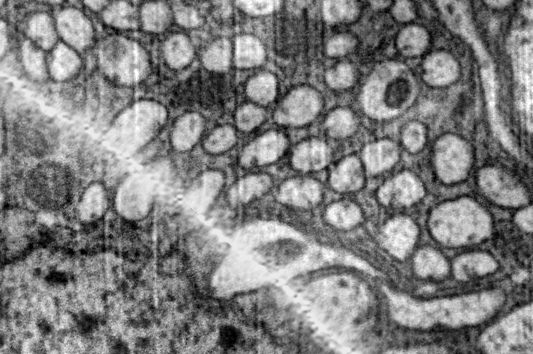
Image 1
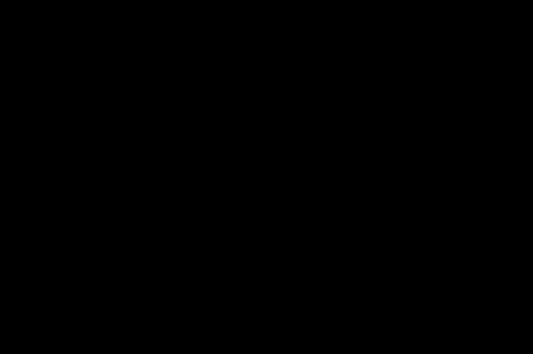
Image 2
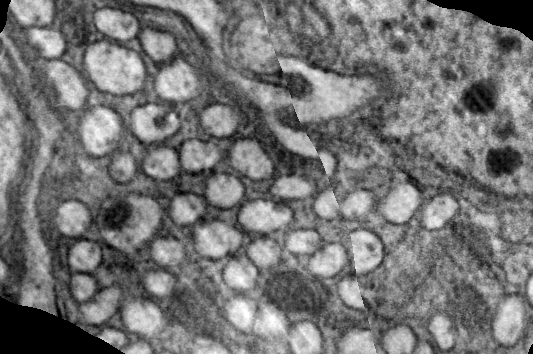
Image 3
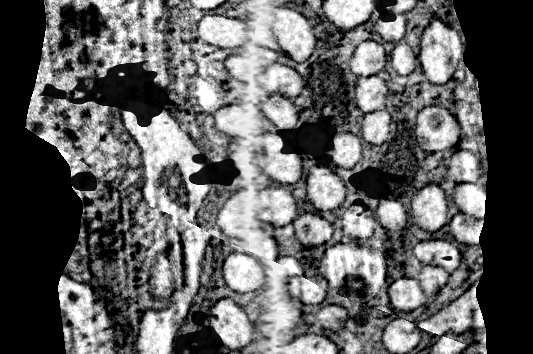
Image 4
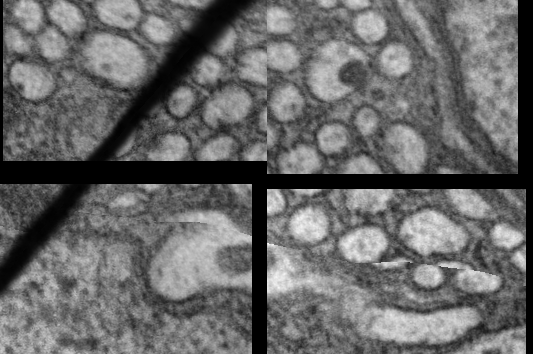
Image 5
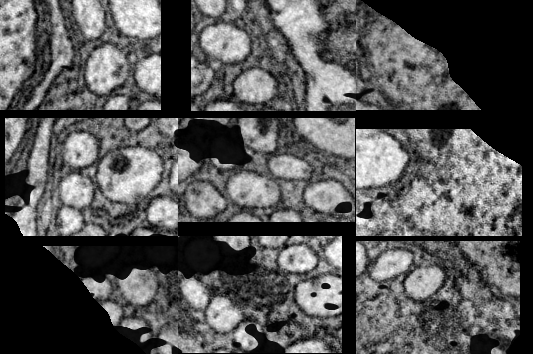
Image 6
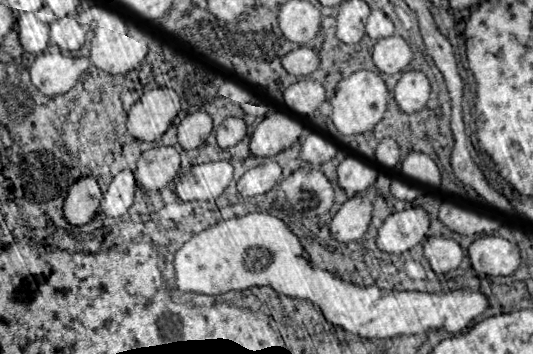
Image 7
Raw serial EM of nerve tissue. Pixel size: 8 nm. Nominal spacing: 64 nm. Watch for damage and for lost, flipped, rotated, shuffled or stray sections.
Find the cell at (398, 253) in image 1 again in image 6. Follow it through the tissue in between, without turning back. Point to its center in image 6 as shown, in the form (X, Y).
(225, 41)

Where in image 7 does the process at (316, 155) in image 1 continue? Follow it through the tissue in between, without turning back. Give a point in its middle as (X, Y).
(318, 148)

